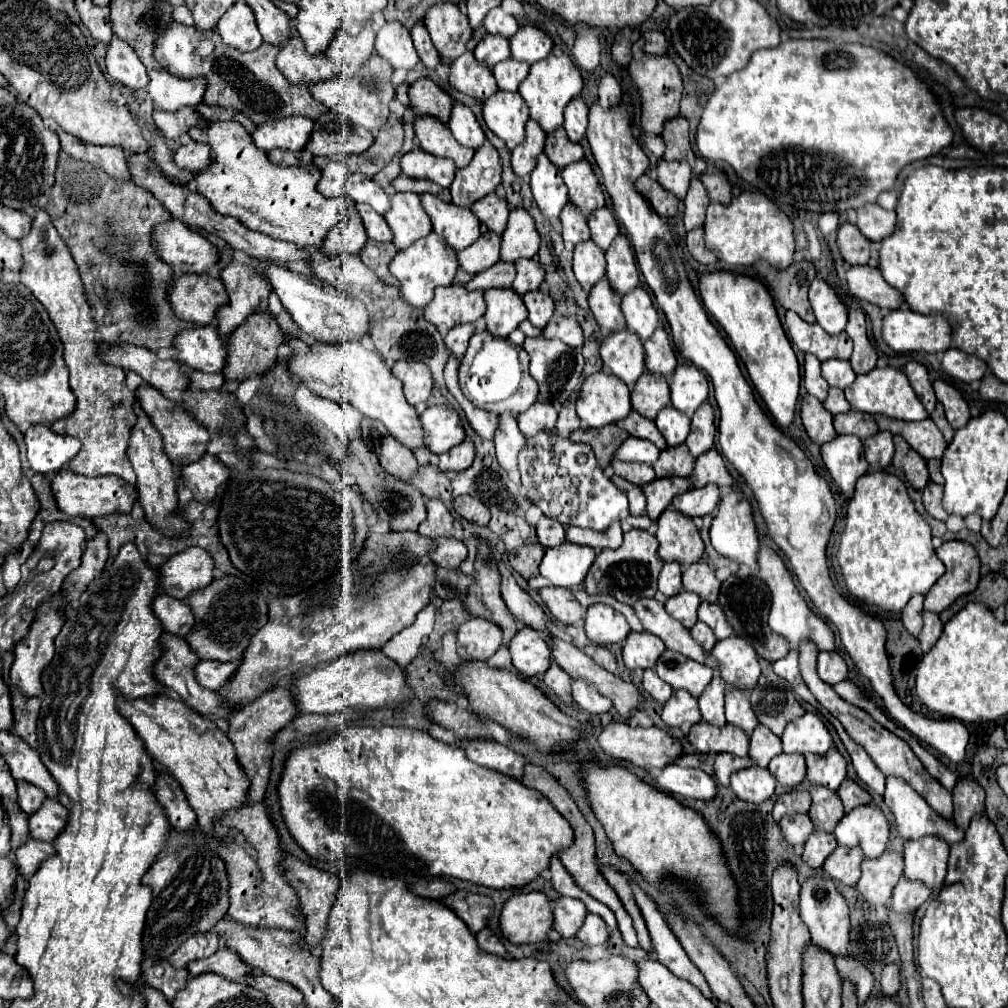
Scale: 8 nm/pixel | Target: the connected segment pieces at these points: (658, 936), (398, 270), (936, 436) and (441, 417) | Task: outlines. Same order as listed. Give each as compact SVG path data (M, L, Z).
M631 884L631 886L633 886L633 892L635 892L637 906L641 908L641 914L645 918L649 934L651 934L655 958L661 960L661 964L665 964L675 976L679 976L683 980L689 980L693 986L697 986L703 992L703 996L711 998L711 990L707 986L707 980L703 978L699 968L689 960L689 956L681 948L677 936L667 926L663 914L657 910L657 906L651 902L651 898L641 892L639 886L635 886L635 884Z
M429 232L429 236L415 240L405 252L397 252L389 264L391 274L401 282L401 298L417 308L425 308L431 302L433 290L437 286L449 286L455 278L457 268L457 252L445 244L443 236L437 236L435 232Z
M875 416L879 430L889 430L891 434L899 434L903 436L911 448L915 448L925 460L937 458L941 460L947 442L943 440L941 430L933 424L931 418L921 420L921 422L901 422L901 420L893 420L887 416Z
M429 406L421 414L425 442L433 454L443 454L465 440L459 414L451 406Z

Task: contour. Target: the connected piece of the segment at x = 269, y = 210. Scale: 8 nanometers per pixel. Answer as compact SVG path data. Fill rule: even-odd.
M235 120L193 128L193 132L187 134L197 142L209 144L213 152L213 164L209 170L197 174L195 190L205 196L219 214L235 216L245 228L293 242L299 248L321 248L329 228L343 218L343 198L325 198L317 192L315 186L321 178L317 166L309 164L309 168L293 168L273 164L265 152L255 148L249 132Z

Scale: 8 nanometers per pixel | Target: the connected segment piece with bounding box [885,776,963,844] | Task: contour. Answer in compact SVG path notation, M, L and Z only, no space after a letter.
M893 776L887 778L885 804L895 814L897 830L903 840L923 838L929 834L941 836L949 844L963 840L963 830L957 828L955 820L941 820L941 816L937 816L933 808L929 808L929 804L925 804L925 800L905 784L905 780Z

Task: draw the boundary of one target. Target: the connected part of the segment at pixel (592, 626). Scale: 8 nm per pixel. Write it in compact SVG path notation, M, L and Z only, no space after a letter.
M593 604L587 608L585 616L587 638L595 644L615 644L623 642L631 632L625 616L607 604Z

